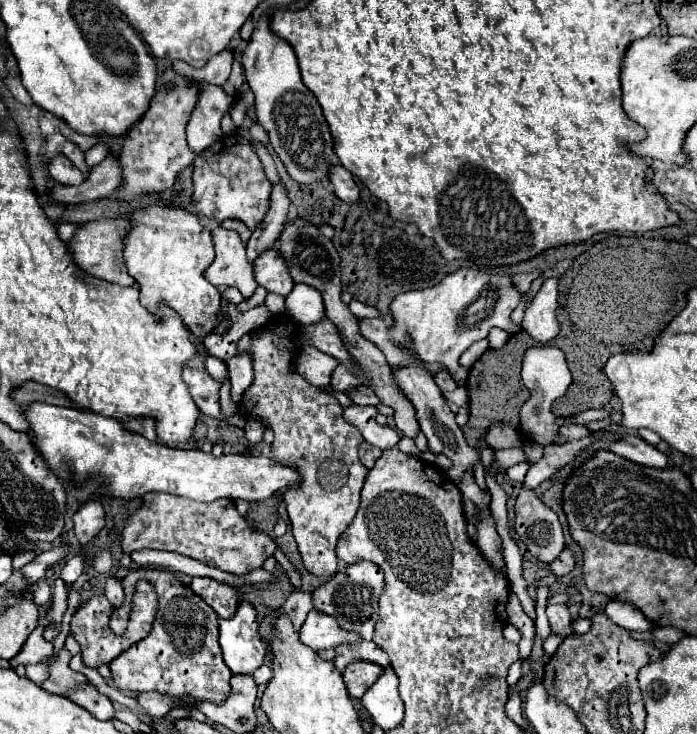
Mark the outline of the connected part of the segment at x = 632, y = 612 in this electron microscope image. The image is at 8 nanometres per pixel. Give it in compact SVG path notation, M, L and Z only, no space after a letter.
M611 600L605 608L605 614L621 628L629 630L629 632L651 632L655 628L655 624L651 624L641 610L637 610L635 606L627 604L627 602L617 602Z

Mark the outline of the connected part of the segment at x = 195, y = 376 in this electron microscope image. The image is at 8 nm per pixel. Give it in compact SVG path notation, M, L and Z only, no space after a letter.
M195 356L195 358L189 358L187 362L183 362L183 380L185 380L195 404L199 406L199 410L205 416L225 420L229 426L237 426L237 428L245 426L245 416L235 414L231 418L225 418L221 414L221 404L219 404L221 384L205 370L203 356Z

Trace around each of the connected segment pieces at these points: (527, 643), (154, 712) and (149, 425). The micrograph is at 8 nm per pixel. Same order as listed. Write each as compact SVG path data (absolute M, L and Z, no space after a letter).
M511 594L509 598L509 604L507 604L507 620L509 624L515 624L521 634L523 634L523 640L519 642L519 660L525 662L529 658L529 652L531 652L531 646L533 646L533 636L535 636L535 624L533 620L523 612L521 608L521 602L515 594Z
M161 692L137 694L137 700L149 712L149 716L153 716L153 718L163 718L165 714L169 714L177 706L195 708L199 704L199 700L193 698L193 696L167 696L167 694L161 694Z
M127 418L127 420L123 420L123 428L133 434L141 434L147 440L153 440L153 442L157 440L155 420L151 420L151 418Z

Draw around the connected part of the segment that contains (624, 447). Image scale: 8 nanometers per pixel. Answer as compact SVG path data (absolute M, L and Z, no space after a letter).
M625 436L625 440L611 442L611 452L619 454L635 464L649 466L649 468L667 468L669 466L667 454L659 452L655 446L647 444L645 440L637 438L637 436Z

